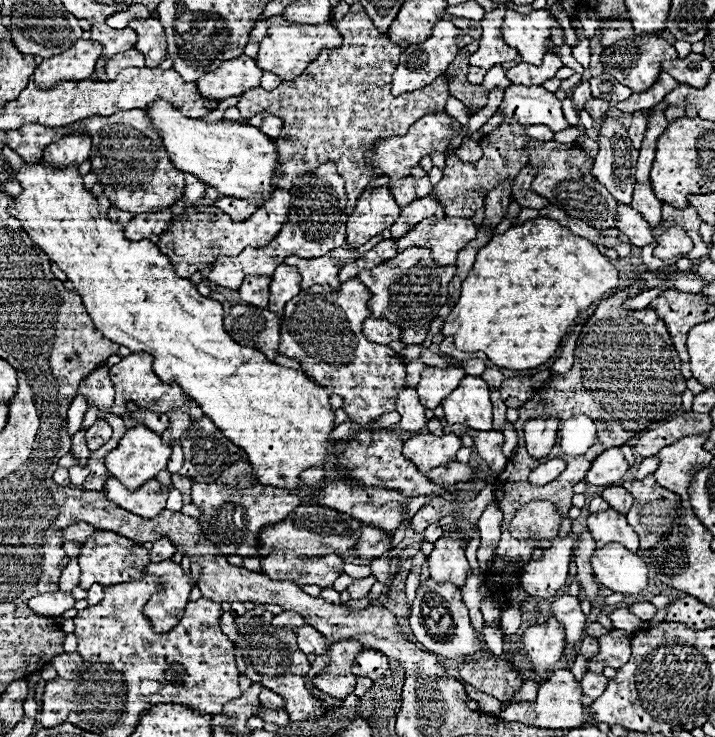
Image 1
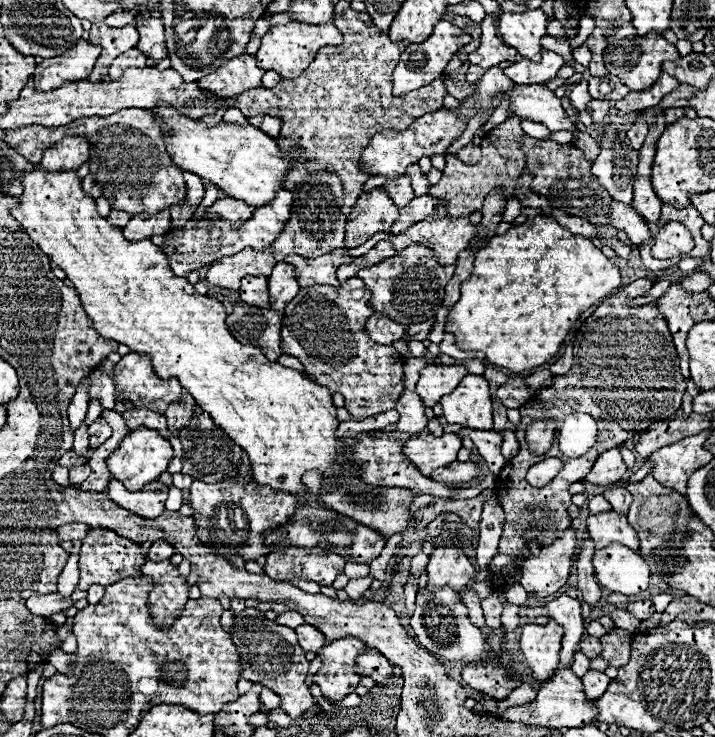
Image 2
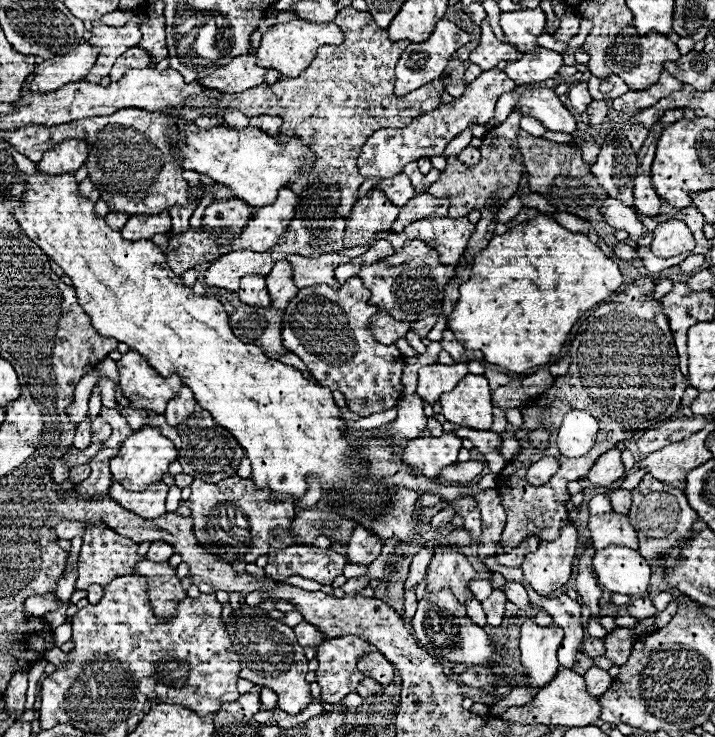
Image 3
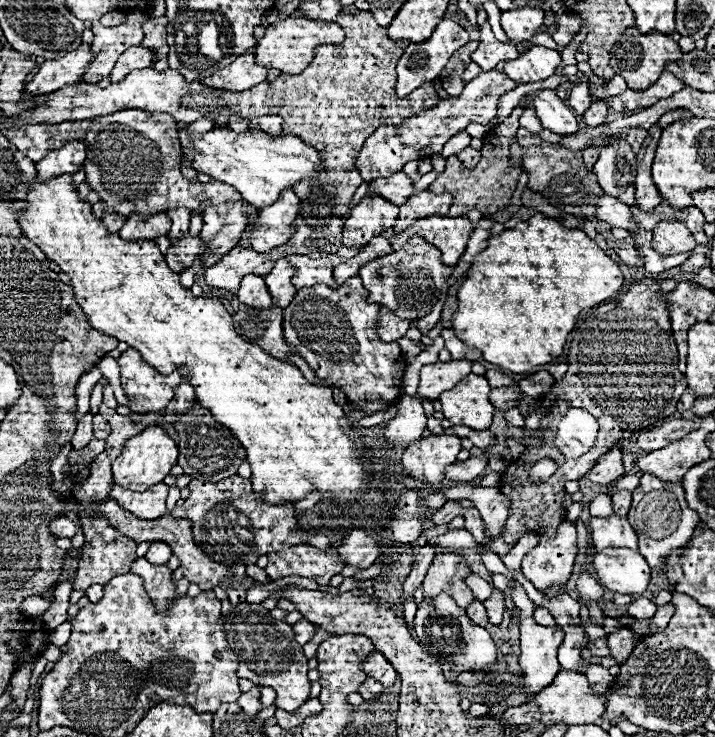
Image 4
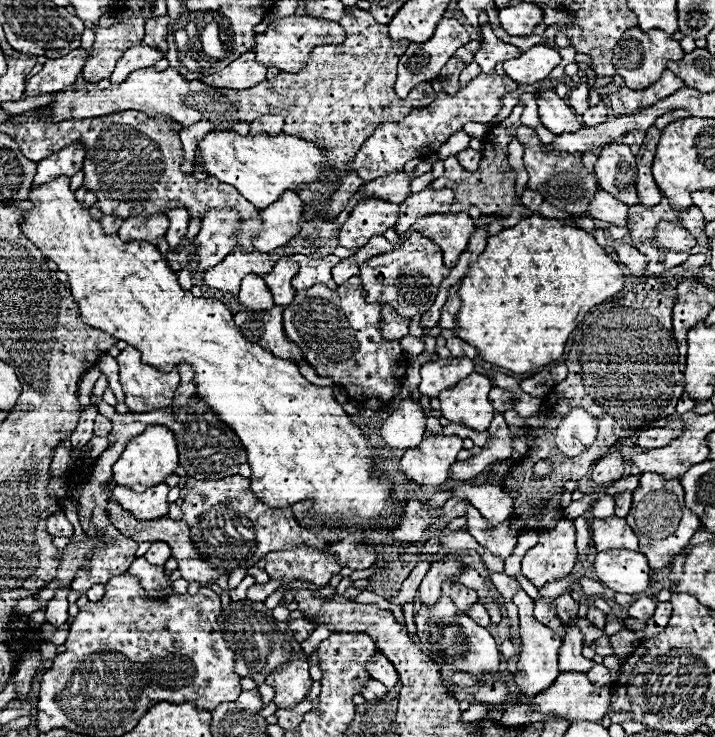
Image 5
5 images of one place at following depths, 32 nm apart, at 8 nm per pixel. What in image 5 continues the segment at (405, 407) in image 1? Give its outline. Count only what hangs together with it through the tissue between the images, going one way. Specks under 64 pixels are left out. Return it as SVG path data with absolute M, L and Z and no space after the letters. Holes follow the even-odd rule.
M404 398L396 412L382 422L380 434L390 448L406 450L424 438L422 426L426 426L426 414L422 414L420 404L412 398Z

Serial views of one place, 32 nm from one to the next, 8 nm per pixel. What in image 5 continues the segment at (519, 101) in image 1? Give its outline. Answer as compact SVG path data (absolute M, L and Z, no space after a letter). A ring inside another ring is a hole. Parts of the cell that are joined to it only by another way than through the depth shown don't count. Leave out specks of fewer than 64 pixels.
M554 90L536 94L536 104L540 120L550 132L564 134L564 132L578 132L582 128L572 108L566 106L564 100Z

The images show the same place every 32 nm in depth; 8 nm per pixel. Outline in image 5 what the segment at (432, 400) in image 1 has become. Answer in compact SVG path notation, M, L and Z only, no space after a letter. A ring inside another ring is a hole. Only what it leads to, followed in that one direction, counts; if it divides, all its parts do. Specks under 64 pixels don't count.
M450 358L450 360L436 360L424 364L420 368L420 394L428 398L438 398L438 394L450 386L454 386L460 378L472 374L474 362L468 358Z

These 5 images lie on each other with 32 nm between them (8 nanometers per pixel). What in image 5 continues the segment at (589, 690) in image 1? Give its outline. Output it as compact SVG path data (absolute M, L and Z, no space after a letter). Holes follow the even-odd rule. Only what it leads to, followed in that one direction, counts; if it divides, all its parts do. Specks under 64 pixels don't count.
M594 664L588 672L586 672L588 680L594 684L594 686L608 686L612 684L612 676L608 672L608 668L604 668L602 664Z

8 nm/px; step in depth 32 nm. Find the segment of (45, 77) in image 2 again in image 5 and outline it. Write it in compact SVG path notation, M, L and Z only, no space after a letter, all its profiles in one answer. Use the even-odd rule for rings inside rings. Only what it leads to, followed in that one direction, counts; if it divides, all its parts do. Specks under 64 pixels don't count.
M72 50L70 54L56 58L56 60L46 60L42 70L32 76L26 84L24 96L40 96L40 94L54 94L62 90L64 86L70 86L76 82L78 74L84 68L84 62L90 58L86 50Z

